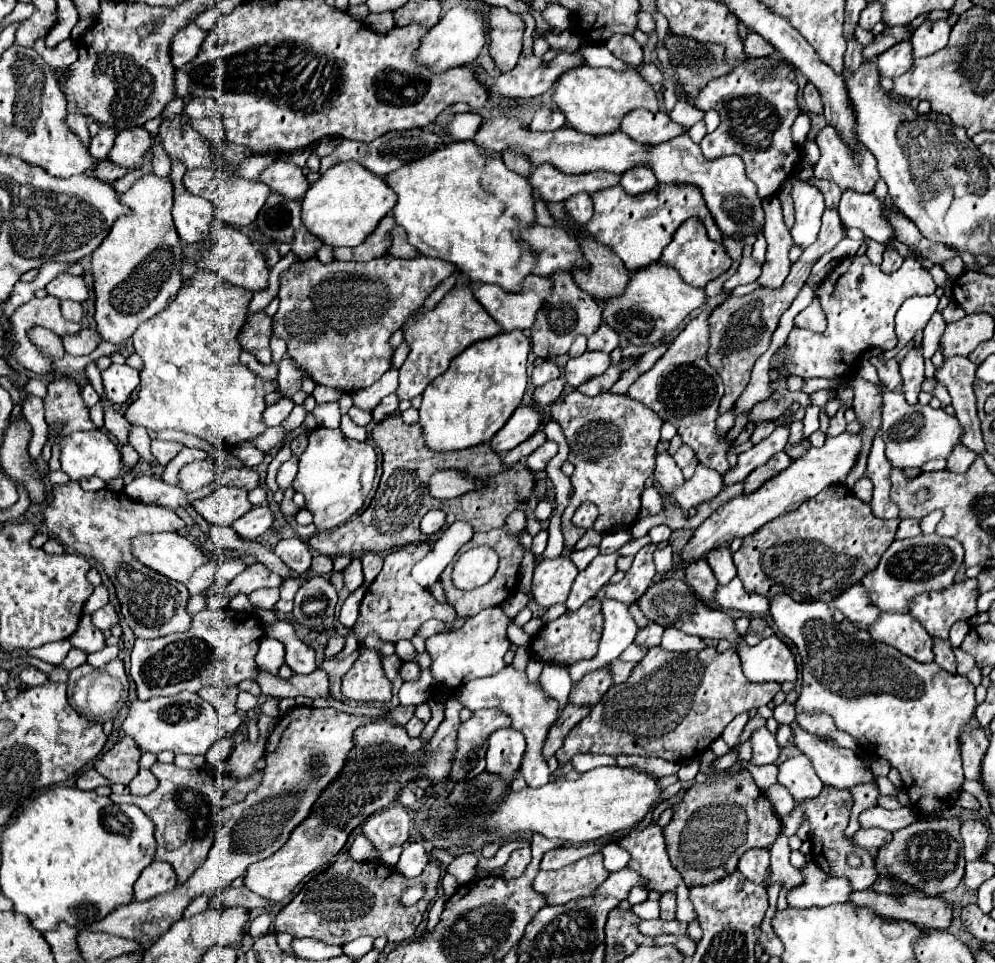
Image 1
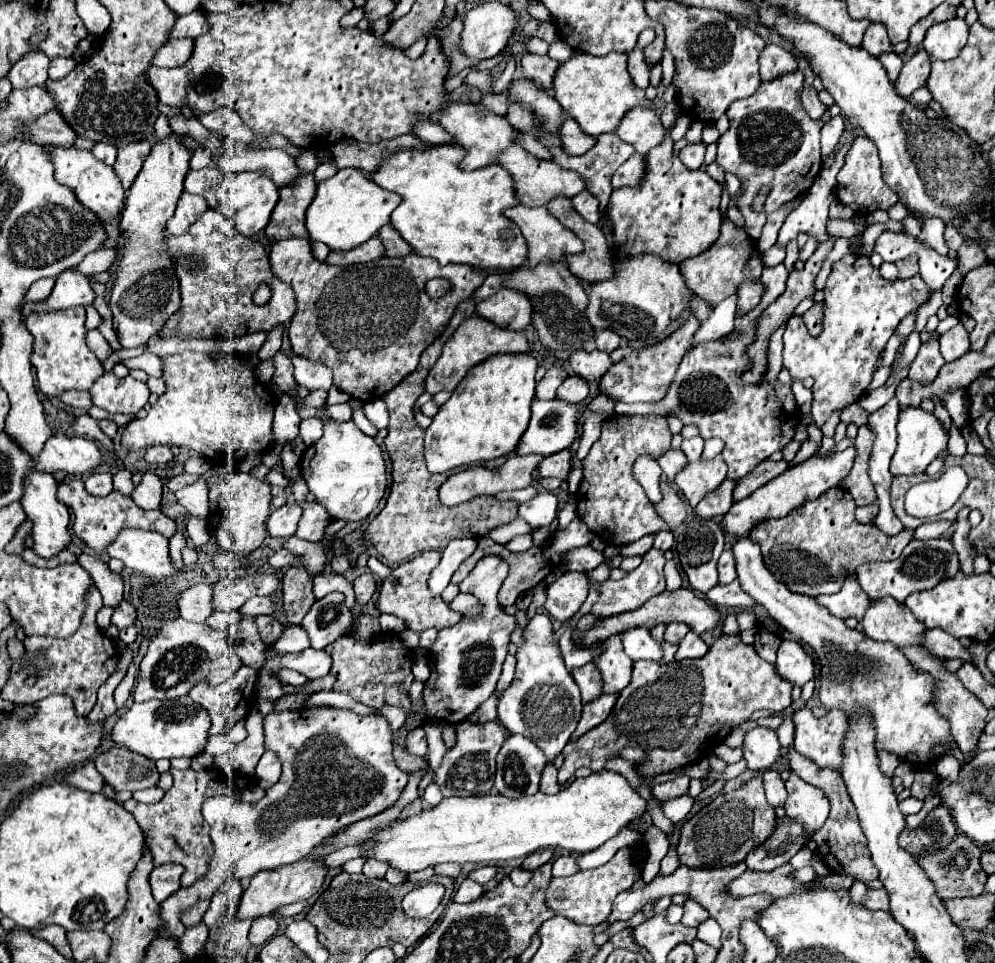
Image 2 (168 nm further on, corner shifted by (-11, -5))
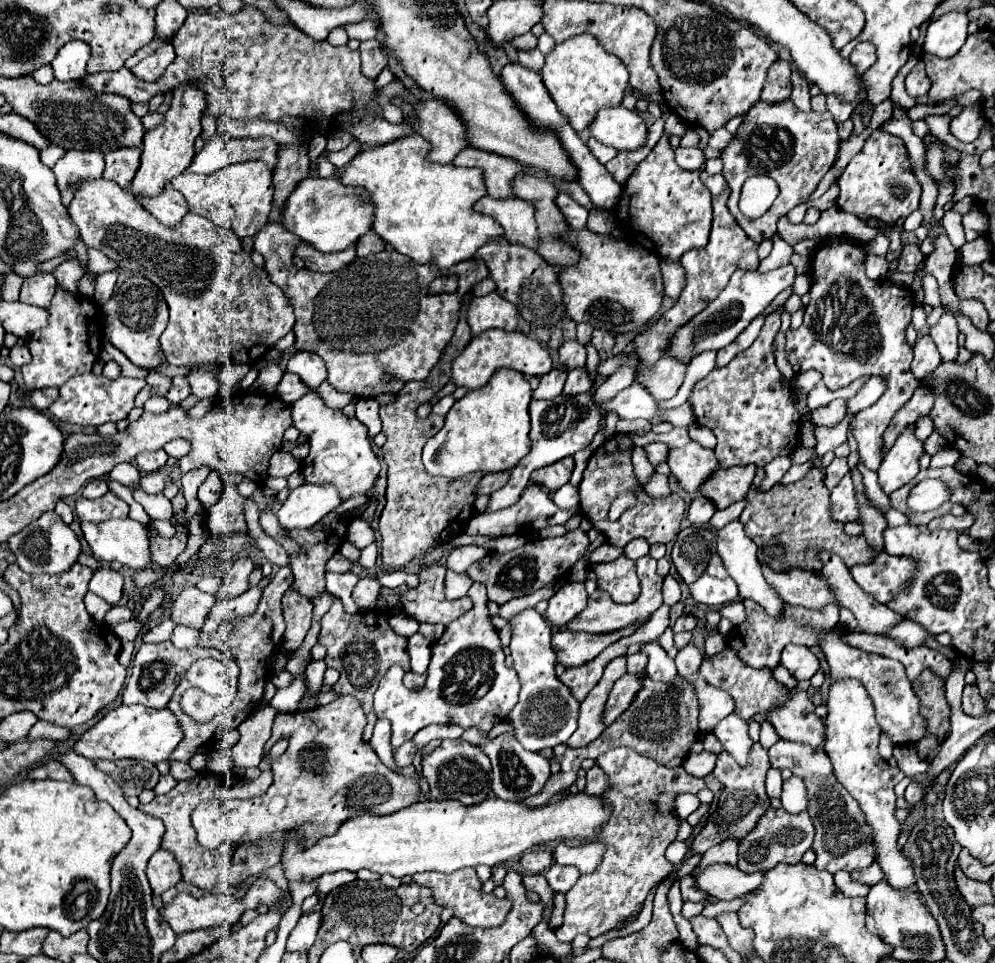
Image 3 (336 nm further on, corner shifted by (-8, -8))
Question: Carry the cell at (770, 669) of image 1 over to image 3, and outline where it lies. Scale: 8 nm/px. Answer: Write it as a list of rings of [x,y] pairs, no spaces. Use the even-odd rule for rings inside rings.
[[[789,644],[783,650],[781,664],[797,680],[811,680],[811,676],[819,670],[819,658],[807,646],[797,646],[797,644]]]

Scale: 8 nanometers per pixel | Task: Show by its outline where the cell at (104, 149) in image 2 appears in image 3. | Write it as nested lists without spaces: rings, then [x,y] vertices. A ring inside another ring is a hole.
[[[69,150],[59,158],[59,162],[53,166],[53,174],[55,174],[55,182],[61,192],[61,202],[65,204],[65,208],[69,208],[75,192],[75,186],[71,184],[99,178],[103,174],[103,166],[105,166],[103,152]]]

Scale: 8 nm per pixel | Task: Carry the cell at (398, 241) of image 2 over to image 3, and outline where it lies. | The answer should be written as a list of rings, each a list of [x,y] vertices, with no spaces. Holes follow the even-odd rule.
[[[369,232],[369,234],[361,236],[357,240],[357,244],[355,244],[355,252],[357,252],[359,258],[375,254],[375,252],[381,252],[381,250],[383,250],[383,240],[375,232]]]

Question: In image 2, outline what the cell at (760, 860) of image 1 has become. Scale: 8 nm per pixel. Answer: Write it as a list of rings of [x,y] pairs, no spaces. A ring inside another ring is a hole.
[[[788,817],[784,821],[778,821],[776,831],[764,845],[756,847],[754,853],[746,857],[746,865],[750,871],[772,871],[792,859],[800,849],[804,847],[802,839],[802,827],[796,821],[790,821]]]

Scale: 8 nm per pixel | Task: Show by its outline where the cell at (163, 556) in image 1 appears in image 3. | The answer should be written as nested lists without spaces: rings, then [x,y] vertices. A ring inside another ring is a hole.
[[[103,520],[101,524],[81,524],[83,536],[99,562],[121,562],[131,570],[141,570],[149,560],[149,530],[139,522]]]

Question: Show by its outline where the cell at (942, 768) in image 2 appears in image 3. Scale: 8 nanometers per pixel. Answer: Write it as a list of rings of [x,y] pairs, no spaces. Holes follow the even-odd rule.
[[[912,744],[895,746],[893,756],[897,760],[898,767],[910,779],[926,772],[929,768],[929,763],[918,757],[917,751]]]

